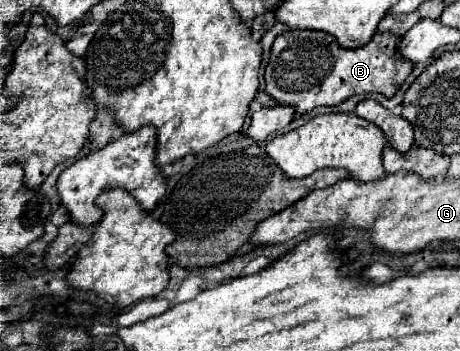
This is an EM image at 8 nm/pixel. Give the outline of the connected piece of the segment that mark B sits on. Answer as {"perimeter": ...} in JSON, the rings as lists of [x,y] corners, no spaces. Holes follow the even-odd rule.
{"perimeter":[[[288,30],[276,36],[272,44],[272,62],[264,74],[266,94],[278,104],[292,106],[298,114],[306,114],[318,106],[336,106],[354,94],[394,96],[414,68],[412,62],[400,58],[398,44],[398,36],[376,32],[366,46],[348,50],[322,30]],[[392,60],[400,62],[392,64]]]}

